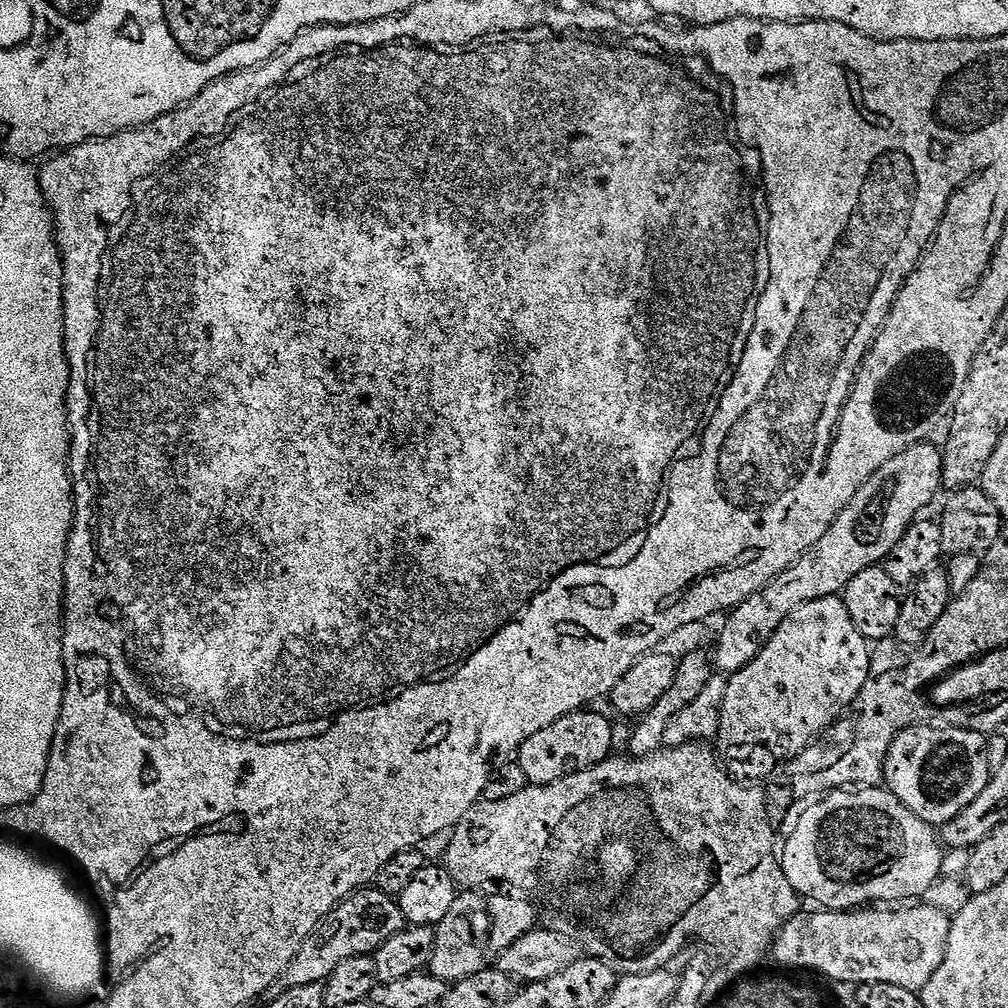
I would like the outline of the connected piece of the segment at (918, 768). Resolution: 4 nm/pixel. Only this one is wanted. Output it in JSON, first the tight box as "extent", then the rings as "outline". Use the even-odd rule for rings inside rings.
{"extent":[883,728,994,826],"outline":[[[904,728],[898,733],[893,740],[893,744],[889,748],[889,752],[884,756],[884,779],[883,787],[887,791],[894,794],[894,798],[898,798],[898,802],[902,802],[902,806],[906,806],[906,810],[910,810],[910,814],[914,814],[922,822],[933,826],[939,826],[950,822],[954,818],[958,818],[958,814],[962,814],[962,810],[966,810],[966,806],[970,806],[970,802],[974,802],[974,798],[978,798],[978,794],[982,794],[982,790],[986,790],[988,779],[992,777],[994,771],[993,761],[988,761],[988,740],[989,737],[982,732],[971,732],[968,728]]]}

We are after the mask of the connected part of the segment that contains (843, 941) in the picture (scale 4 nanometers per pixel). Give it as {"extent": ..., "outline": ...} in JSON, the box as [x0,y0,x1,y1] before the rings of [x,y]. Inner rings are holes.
{"extent":[774,906,950,993],"outline":[[[904,906],[901,912],[892,912],[896,910],[853,910],[851,912],[833,912],[831,910],[812,910],[809,916],[797,914],[792,919],[786,921],[783,928],[780,929],[774,941],[774,956],[780,964],[785,964],[788,968],[813,968],[816,972],[821,972],[824,976],[829,976],[832,980],[841,980],[844,986],[859,986],[862,984],[889,984],[890,986],[902,986],[906,990],[919,993],[930,982],[934,970],[942,966],[942,958],[946,954],[948,945],[948,929],[950,927],[950,916],[940,909],[927,908],[925,906]]]}

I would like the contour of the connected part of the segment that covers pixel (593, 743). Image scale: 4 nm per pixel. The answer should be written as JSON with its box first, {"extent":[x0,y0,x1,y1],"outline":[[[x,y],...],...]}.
{"extent":[518,710,613,785],"outline":[[[591,710],[571,712],[546,726],[546,730],[538,730],[538,734],[526,738],[518,749],[520,772],[529,785],[558,782],[575,772],[593,768],[608,759],[612,748],[613,721],[602,718],[602,714]]]}

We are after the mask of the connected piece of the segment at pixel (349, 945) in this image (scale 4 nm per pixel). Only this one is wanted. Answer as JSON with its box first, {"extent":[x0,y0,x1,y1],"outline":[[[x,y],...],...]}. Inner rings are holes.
{"extent":[266,886,406,1000],"outline":[[[365,886],[358,892],[345,898],[326,919],[321,920],[319,928],[302,942],[294,962],[269,986],[266,993],[268,1000],[282,995],[287,988],[323,984],[334,974],[334,969],[346,958],[366,956],[378,950],[386,938],[394,938],[406,927],[406,921],[399,903],[393,897],[382,894],[374,886]]]}

